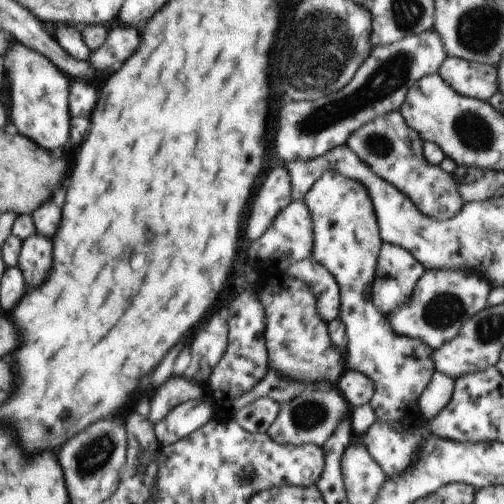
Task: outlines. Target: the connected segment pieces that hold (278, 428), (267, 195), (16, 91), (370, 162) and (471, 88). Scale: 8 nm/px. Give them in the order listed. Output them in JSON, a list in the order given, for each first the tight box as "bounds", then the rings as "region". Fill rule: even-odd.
[{"bounds":[267,385,352,447],"region":[[[325,385],[321,390],[308,390],[290,400],[286,407],[280,410],[267,433],[272,440],[284,446],[312,443],[323,447],[328,438],[334,434],[340,420],[349,418],[351,412],[352,408],[339,392],[337,386]]]},{"bounds":[246,166,293,240],"region":[[[282,166],[272,168],[256,194],[256,200],[246,222],[246,236],[250,240],[258,240],[268,230],[274,218],[293,201],[291,194],[288,170]]]},{"bounds":[4,44,70,150],"region":[[[14,44],[4,56],[4,74],[10,82],[10,101],[6,102],[10,110],[8,118],[19,134],[24,135],[44,150],[60,150],[70,142],[70,113],[68,112],[68,78],[44,56],[30,52],[22,44]]]},{"bounds":[347,111,465,221],"region":[[[400,111],[376,116],[372,122],[358,128],[348,138],[347,145],[372,172],[408,196],[422,214],[443,221],[456,216],[462,210],[465,202],[456,190],[454,176],[424,158],[423,140],[404,122]]]},{"bounds":[438,56,499,101],"region":[[[447,56],[438,73],[462,96],[487,101],[499,91],[497,67],[489,64]]]}]

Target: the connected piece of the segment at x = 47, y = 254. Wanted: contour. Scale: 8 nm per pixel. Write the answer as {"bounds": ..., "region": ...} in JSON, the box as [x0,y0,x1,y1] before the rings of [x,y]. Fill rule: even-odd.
{"bounds":[17,232,52,288],"region":[[[36,232],[22,241],[17,267],[22,270],[28,288],[36,288],[44,282],[50,264],[52,264],[50,238]]]}

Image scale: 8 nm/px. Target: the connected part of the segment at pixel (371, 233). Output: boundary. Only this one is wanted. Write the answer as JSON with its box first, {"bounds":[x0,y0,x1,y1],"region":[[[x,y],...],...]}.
{"bounds":[303,171,435,422],"region":[[[326,171],[312,188],[308,190],[303,200],[313,220],[313,258],[325,266],[336,278],[340,288],[340,320],[344,322],[346,344],[346,367],[353,371],[361,372],[372,380],[374,384],[374,396],[370,400],[370,406],[374,409],[376,422],[388,420],[388,422],[400,422],[408,418],[420,418],[420,406],[418,400],[422,392],[428,386],[432,375],[435,373],[435,363],[432,358],[433,348],[424,344],[421,340],[398,336],[386,315],[376,310],[372,302],[372,284],[376,276],[376,262],[378,252],[384,243],[379,234],[379,226],[374,212],[374,206],[368,194],[368,190],[352,178],[346,178],[337,172]]]}

